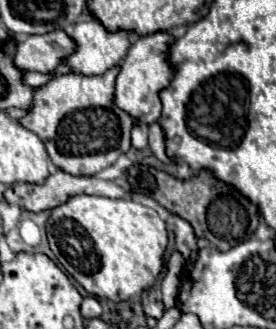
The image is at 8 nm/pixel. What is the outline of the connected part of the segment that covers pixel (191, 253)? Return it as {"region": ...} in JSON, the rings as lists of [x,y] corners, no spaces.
{"region":[[[170,214],[166,222],[174,226],[176,250],[186,258],[186,262],[188,262],[188,264],[192,264],[192,262],[194,262],[194,258],[196,258],[196,254],[198,254],[196,236],[194,236],[192,226],[190,226],[184,218],[180,218],[180,216],[176,216],[176,214]]]}

